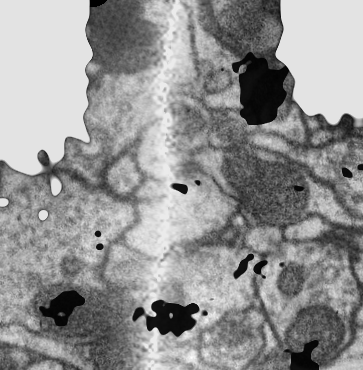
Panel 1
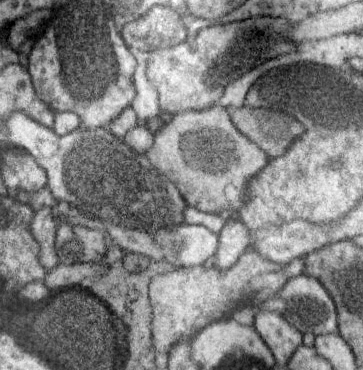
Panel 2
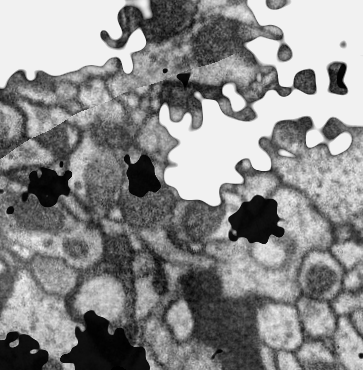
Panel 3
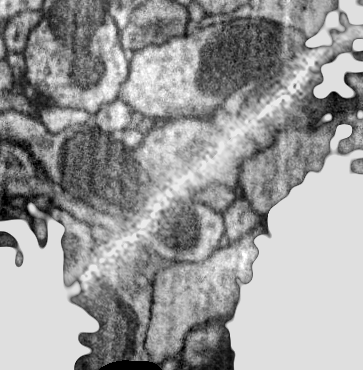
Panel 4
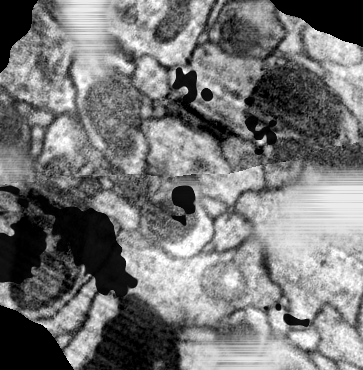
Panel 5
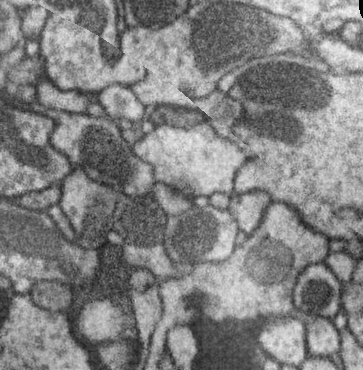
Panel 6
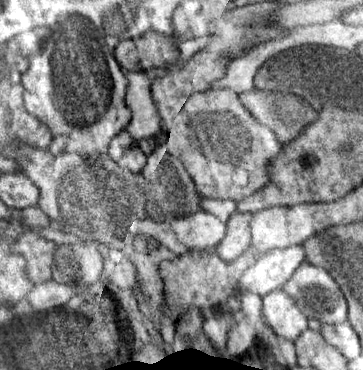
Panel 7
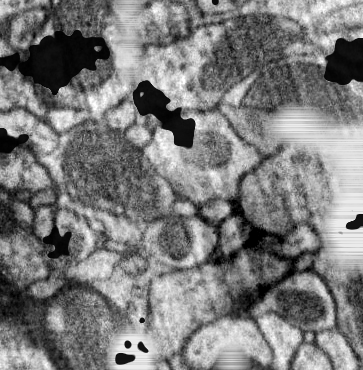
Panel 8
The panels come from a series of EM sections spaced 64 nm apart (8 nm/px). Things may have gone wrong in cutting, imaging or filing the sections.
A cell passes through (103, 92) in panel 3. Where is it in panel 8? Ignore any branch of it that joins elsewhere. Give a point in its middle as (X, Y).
(122, 117)

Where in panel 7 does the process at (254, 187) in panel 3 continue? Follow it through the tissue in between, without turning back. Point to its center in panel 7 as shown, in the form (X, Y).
(239, 229)

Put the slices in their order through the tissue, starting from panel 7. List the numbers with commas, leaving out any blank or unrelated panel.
7, 2, 8, 4, 1, 5, 6, 3

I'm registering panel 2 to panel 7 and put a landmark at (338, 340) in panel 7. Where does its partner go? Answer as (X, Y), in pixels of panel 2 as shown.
(331, 356)

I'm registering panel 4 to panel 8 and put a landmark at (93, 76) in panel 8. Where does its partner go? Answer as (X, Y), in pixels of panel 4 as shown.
(88, 82)

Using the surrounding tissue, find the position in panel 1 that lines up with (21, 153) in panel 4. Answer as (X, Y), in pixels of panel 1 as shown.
(343, 182)

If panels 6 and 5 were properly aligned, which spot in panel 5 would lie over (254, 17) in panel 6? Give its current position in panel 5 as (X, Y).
(324, 97)

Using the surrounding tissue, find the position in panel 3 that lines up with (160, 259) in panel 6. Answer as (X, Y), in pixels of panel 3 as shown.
(162, 242)

